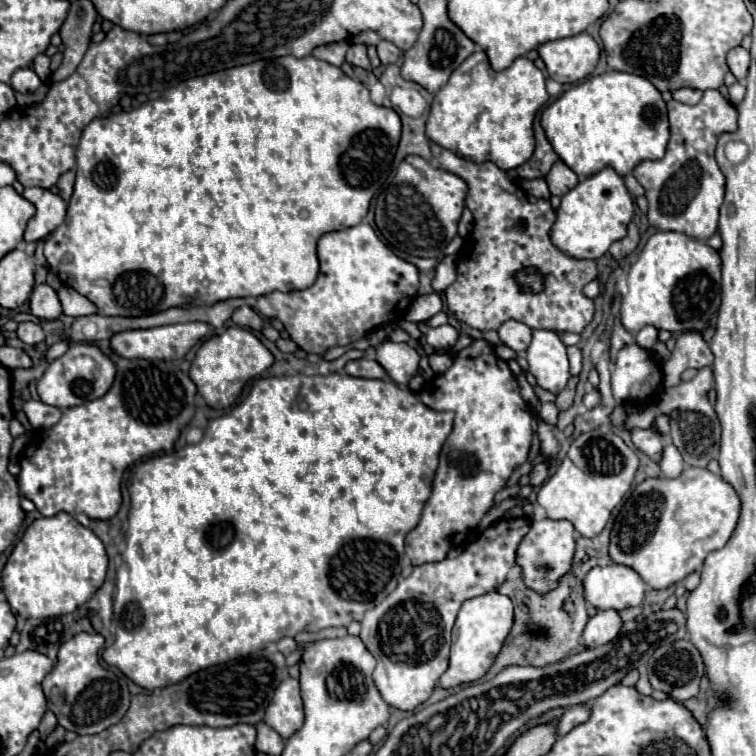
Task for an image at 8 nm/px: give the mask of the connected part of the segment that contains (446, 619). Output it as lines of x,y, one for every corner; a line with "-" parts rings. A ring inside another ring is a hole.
526,517
496,521
458,557
414,567
410,577
402,579
378,607
364,615
360,639
376,657
372,679
388,705
412,711
432,695
440,675
448,669
450,631
460,605
506,581
508,571
516,565
516,549
528,529
530,521

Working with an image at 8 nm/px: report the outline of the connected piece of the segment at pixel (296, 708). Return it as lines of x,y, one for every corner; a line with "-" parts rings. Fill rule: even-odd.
286,677
278,685
270,705
266,707
264,721
284,741
288,741
288,737
302,727
302,723
304,723
304,709
302,709
302,699
300,699
300,683
296,679

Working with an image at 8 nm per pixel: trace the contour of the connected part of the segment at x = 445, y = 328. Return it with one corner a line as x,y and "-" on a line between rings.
440,325
440,327
430,327
426,333
426,343
434,349
446,349
452,347
458,341
458,331
452,325

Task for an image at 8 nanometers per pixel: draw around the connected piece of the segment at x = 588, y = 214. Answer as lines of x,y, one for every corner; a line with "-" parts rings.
606,167
562,195
560,207
556,209
554,227
550,229
550,239
554,239
554,247
566,251
566,255
574,259
598,259
614,241
626,235
632,215
634,203
624,179
614,169

